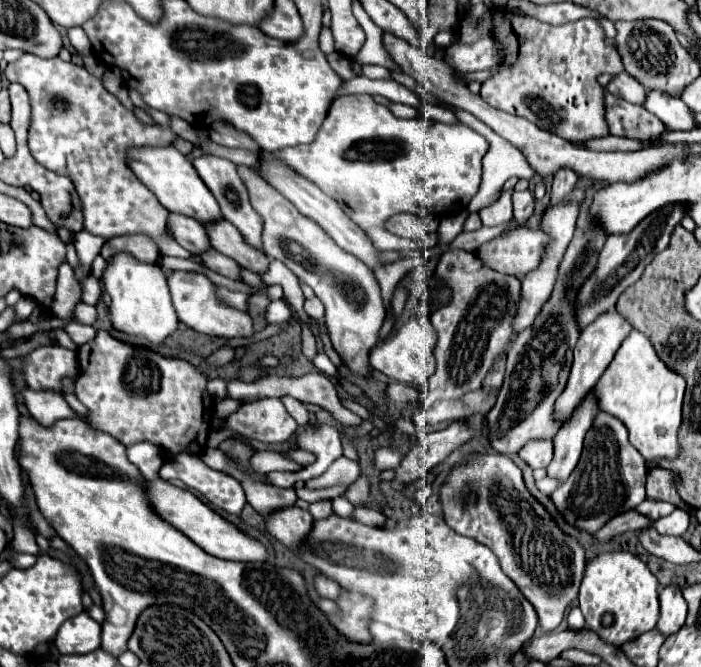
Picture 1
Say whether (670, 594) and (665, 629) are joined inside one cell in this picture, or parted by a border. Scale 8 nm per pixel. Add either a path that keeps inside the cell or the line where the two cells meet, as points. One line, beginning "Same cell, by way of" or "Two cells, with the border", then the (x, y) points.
Same cell, by way of (666, 618)

